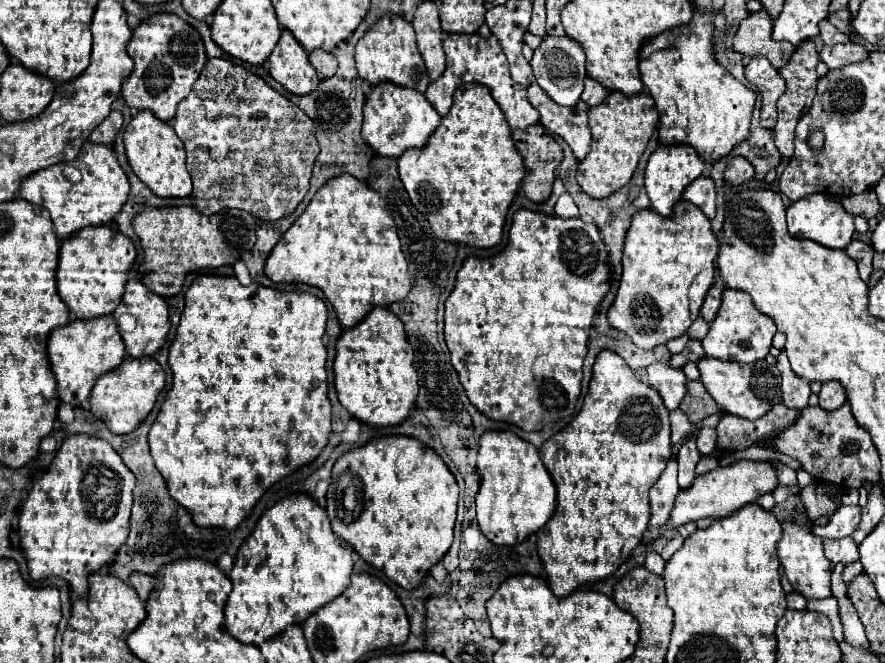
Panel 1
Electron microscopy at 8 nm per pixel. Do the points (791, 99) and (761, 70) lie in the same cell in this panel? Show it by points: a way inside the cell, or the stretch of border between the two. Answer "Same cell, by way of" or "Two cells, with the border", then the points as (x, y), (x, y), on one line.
Two cells, with the border (773, 129), (777, 124), (777, 101), (786, 89), (786, 81), (780, 76), (779, 71)

